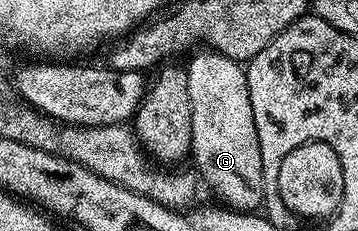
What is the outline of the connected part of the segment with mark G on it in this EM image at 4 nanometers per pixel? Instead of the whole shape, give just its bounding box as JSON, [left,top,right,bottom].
[187,50,265,213]

